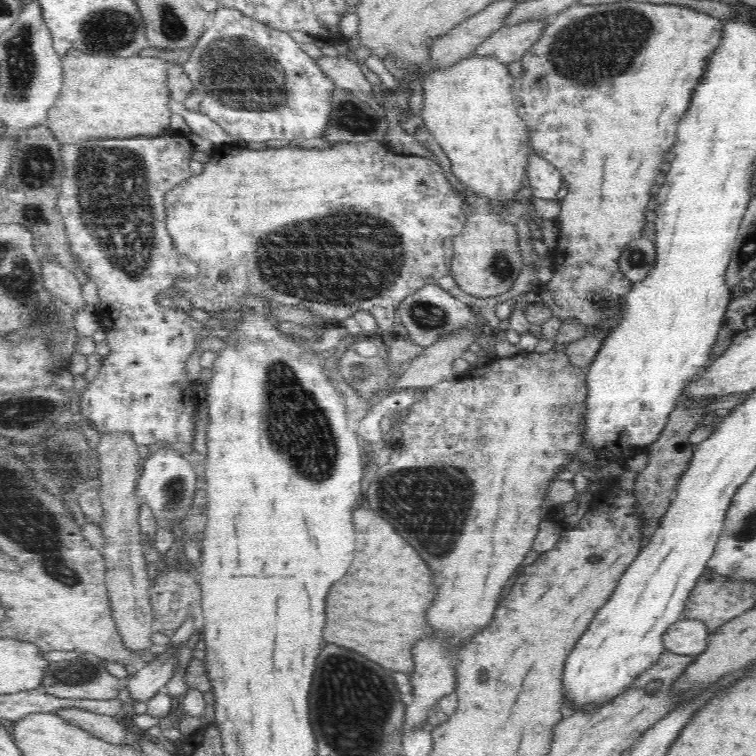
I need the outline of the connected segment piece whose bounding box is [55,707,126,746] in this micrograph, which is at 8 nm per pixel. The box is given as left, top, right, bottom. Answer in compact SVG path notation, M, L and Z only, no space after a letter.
M66 707L56 711L55 714L67 720L70 724L90 732L95 737L101 738L108 744L126 746L126 731L119 722L119 717L96 714L76 707Z

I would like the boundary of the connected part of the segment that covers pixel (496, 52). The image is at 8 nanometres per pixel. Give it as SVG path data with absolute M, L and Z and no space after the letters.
M548 18L526 20L514 26L503 26L493 32L473 52L476 56L491 56L502 64L520 61L525 52L542 36Z

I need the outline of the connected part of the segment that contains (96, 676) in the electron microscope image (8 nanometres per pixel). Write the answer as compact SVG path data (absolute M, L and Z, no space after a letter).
M83 658L83 659L73 659L72 661L61 661L61 662L49 662L49 666L44 673L43 682L41 683L46 689L48 694L57 696L58 698L71 698L76 699L88 699L88 700L110 700L118 698L120 696L120 690L126 687L127 680L116 678L108 672L106 668L106 661L99 661L99 663L94 660Z

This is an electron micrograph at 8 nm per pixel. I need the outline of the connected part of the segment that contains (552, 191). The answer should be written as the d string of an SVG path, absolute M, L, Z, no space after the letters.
M531 152L528 158L527 176L529 188L533 197L544 200L558 200L558 193L562 189L562 173L550 162Z

